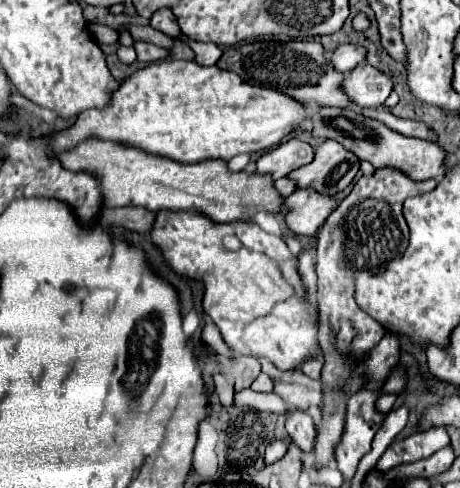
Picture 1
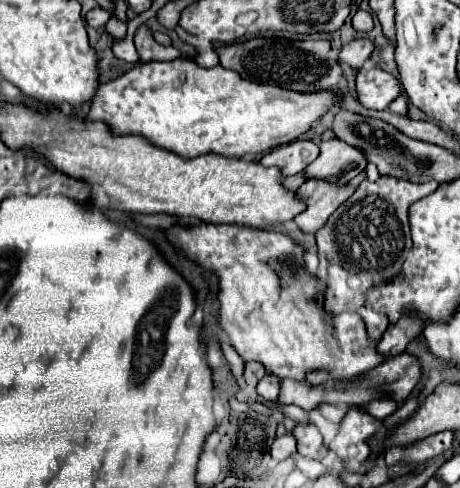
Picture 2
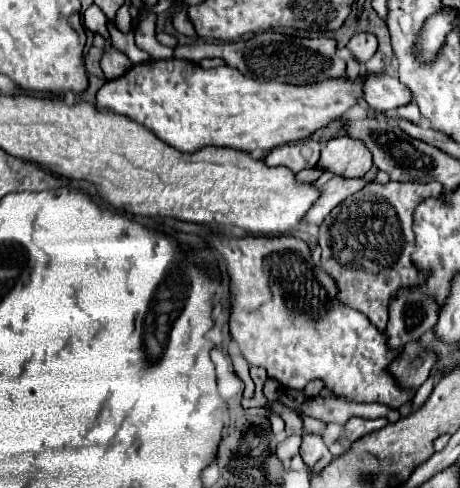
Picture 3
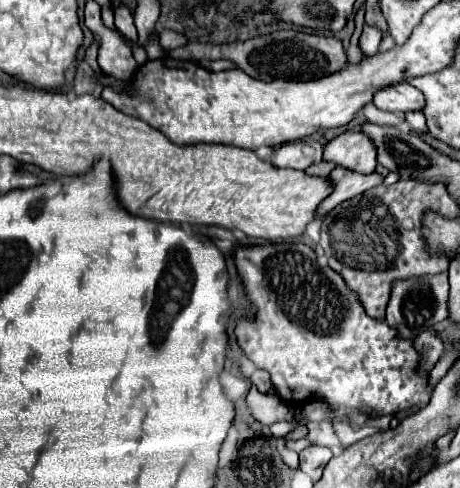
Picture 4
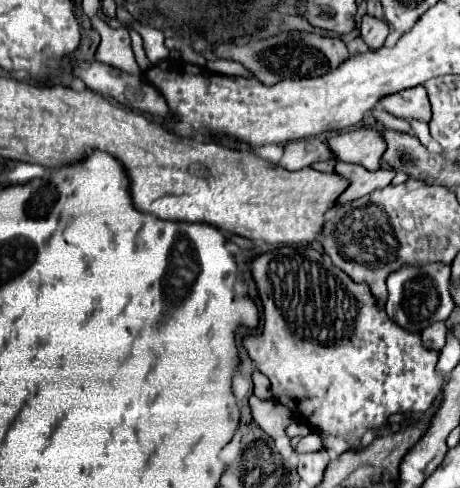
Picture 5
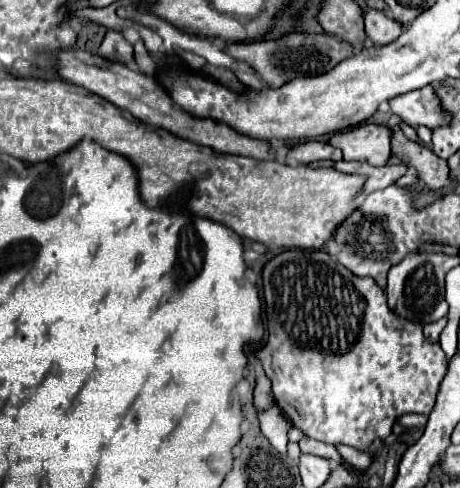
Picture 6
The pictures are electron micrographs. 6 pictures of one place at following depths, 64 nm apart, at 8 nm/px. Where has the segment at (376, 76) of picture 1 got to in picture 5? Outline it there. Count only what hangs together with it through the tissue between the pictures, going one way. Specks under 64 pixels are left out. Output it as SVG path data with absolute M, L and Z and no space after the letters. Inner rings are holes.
M422 86L406 88L392 96L384 96L384 98L380 98L380 104L384 106L386 112L390 112L392 116L398 116L398 118L406 118L406 120L416 118L422 122L430 120L430 102L428 102L426 90Z

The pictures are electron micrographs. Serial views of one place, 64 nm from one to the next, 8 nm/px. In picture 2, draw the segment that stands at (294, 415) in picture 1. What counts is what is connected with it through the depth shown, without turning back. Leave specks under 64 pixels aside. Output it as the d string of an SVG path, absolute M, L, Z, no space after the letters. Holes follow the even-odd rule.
M296 424L292 428L292 436L296 438L298 452L312 460L322 460L326 456L326 448L322 444L322 434L314 424Z

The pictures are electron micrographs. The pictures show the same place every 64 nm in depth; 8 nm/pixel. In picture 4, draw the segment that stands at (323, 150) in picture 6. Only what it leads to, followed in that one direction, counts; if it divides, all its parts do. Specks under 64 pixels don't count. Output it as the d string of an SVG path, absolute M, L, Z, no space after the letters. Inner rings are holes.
M300 140L300 142L288 142L280 146L270 162L278 168L294 168L294 170L306 170L310 164L316 164L322 160L322 144L316 140Z

